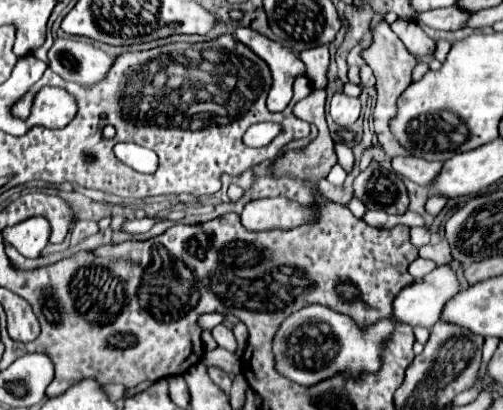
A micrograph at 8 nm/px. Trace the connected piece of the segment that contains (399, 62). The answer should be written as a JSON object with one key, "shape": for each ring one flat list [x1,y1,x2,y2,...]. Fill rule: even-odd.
{"shape":[[381,19,381,22,377,24,377,28,375,28,375,32,373,32,373,44,371,44,369,50,365,50,363,58,371,66,375,78,377,78,377,86,375,86,377,88,377,104,375,104,375,110,373,110,375,134,377,134,377,140,381,144,381,148,385,150,385,154,389,154,393,158,393,156,403,154,403,148,391,136,389,120,391,120,391,116,395,116,395,102,397,102,399,94,411,84,411,70,415,68,415,56,411,56,407,52,407,48,403,46,403,42,393,32,390,24]]}

